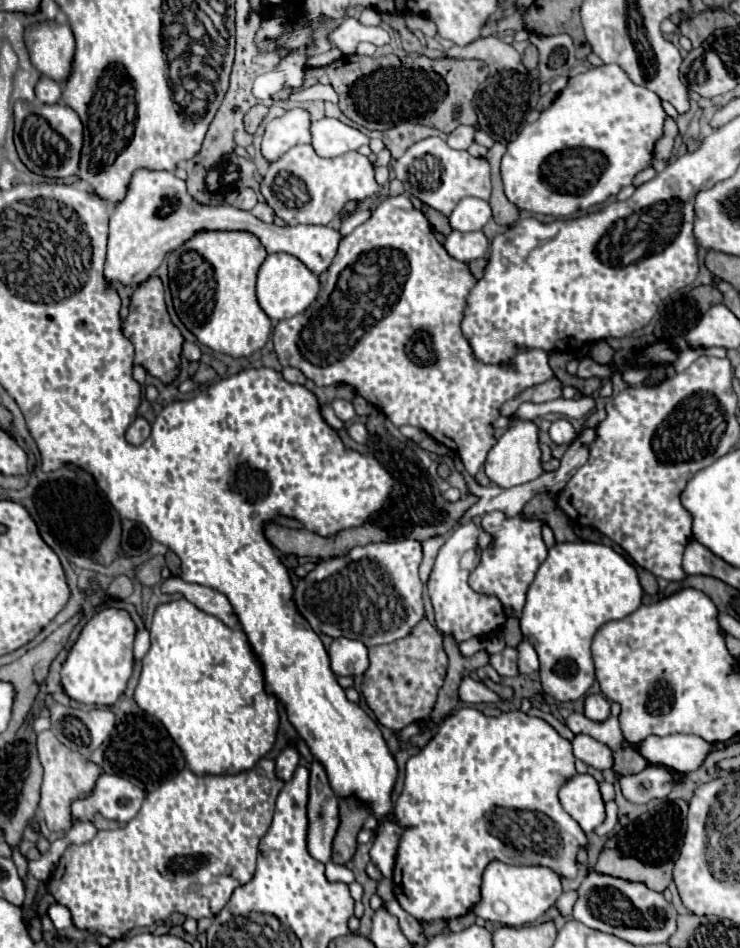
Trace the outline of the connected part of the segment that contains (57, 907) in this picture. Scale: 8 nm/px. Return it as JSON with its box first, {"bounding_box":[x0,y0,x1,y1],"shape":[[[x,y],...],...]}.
{"bounding_box":[48,904,72,930],"shape":[[[52,904],[52,906],[48,908],[48,914],[50,914],[50,918],[52,918],[52,922],[54,922],[54,926],[56,926],[58,930],[72,926],[72,916],[70,916],[70,910],[68,910],[66,906],[62,906],[62,904]]]}

